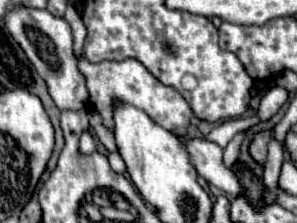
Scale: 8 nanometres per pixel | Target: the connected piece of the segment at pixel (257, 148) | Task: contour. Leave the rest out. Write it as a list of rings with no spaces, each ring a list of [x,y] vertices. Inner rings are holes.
[[[268,130],[268,132],[258,132],[258,134],[254,134],[254,140],[252,140],[252,144],[250,144],[250,154],[252,154],[252,158],[254,158],[256,162],[260,162],[260,164],[266,162],[266,148],[268,148],[270,138],[272,138],[272,130]]]

